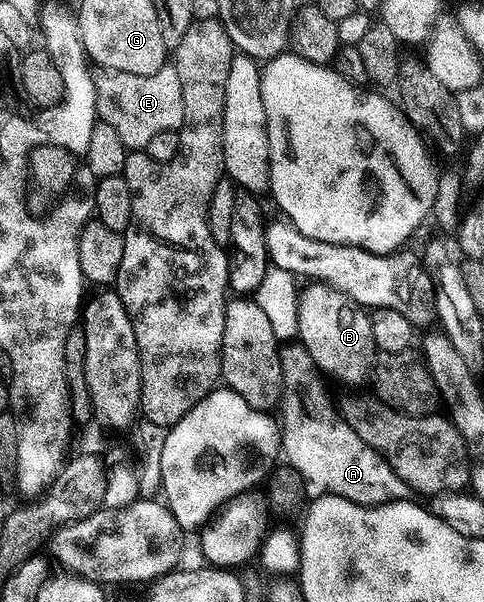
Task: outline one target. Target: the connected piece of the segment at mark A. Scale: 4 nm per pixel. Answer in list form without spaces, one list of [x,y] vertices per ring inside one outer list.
[[[294,341],[291,347],[283,346],[278,356],[282,366],[280,451],[288,466],[300,473],[307,496],[316,500],[321,495],[335,495],[365,507],[409,500],[410,486],[379,451],[364,445],[352,433],[350,426],[339,417],[335,404],[322,396],[318,388],[320,375],[308,349]]]

